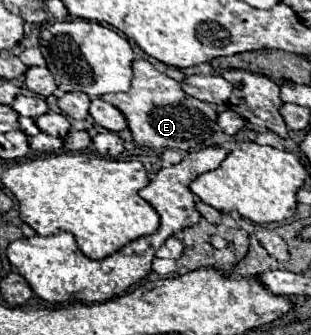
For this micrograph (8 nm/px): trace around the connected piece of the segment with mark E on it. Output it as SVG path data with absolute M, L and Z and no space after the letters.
M134 60L132 64L134 80L126 94L102 96L106 102L124 112L132 138L148 148L172 148L180 152L190 152L202 148L214 134L218 114L212 104L188 96L180 82L158 72L148 60Z

